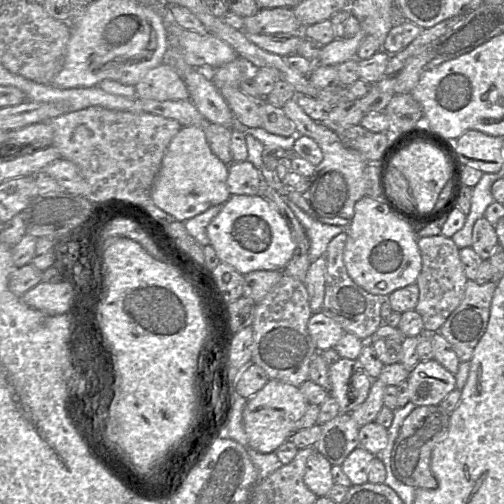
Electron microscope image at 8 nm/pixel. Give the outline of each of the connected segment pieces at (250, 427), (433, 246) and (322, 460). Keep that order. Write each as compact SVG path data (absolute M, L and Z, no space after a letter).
M269 379L261 390L245 399L243 427L249 445L263 454L275 452L281 444L290 440L296 422L304 415L309 404L300 392L300 387L275 379Z
M442 234L418 237L417 244L422 257L422 269L416 280L419 298L415 310L422 317L424 332L433 334L439 332L440 327L463 300L468 279L460 259L460 249L452 238Z
M317 450L307 459L304 483L317 497L328 496L335 484L331 468L331 463Z

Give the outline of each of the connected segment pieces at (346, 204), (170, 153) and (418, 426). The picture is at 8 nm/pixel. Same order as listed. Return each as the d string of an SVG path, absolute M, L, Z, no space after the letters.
M290 99L282 109L296 131L313 139L321 148L322 161L315 166L314 173L307 177L302 188L291 188L284 184L277 175L278 158L266 148L263 151L263 163L259 170L267 185L275 189L280 195L287 196L298 207L315 220L336 226L349 226L354 217L354 207L358 200L365 196L365 167L367 161L357 151L342 144L337 133L323 124L311 119L297 104L296 99Z
M182 126L170 141L164 154L160 170L151 190L151 199L161 210L184 222L208 208L223 205L231 196L227 185L228 165L223 163L211 150L202 126Z
M440 404L417 406L404 419L391 452L392 472L399 482L413 488L437 488L437 480L431 471L432 451L446 435L450 413Z

